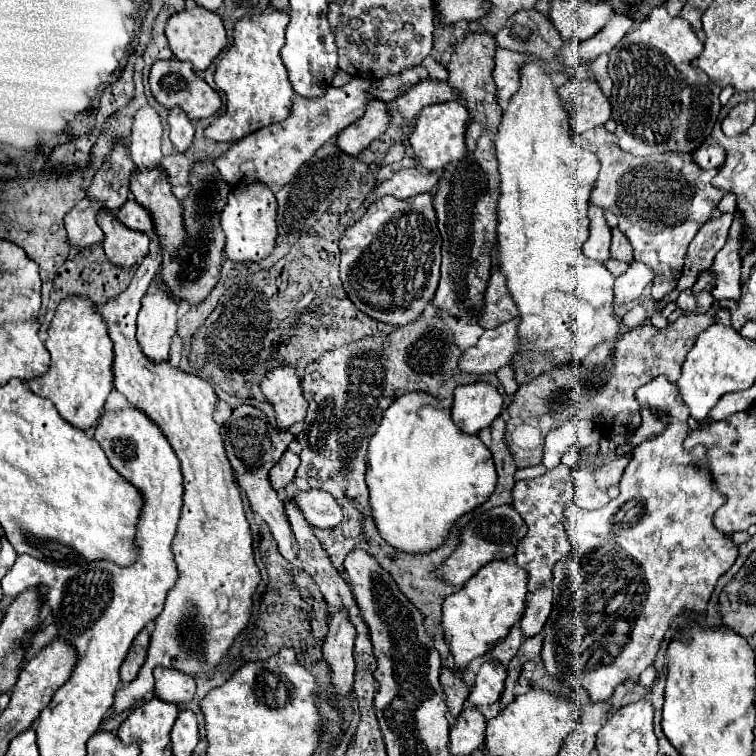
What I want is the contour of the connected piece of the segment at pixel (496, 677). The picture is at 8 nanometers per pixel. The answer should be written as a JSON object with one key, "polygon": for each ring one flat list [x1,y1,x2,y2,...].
{"polygon":[[494,659,482,663,476,675,476,685,472,687,468,695,468,703,472,707,492,705,500,701,500,695,504,691,504,679,506,679,506,667]]}

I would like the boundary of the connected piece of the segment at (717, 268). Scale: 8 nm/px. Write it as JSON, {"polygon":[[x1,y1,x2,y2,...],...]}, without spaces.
{"polygon":[[740,213,734,215,734,223,730,227,730,239,726,245,716,253,714,263,708,267,710,275,714,275,712,285,712,297,714,299,738,299,740,295,740,235,744,229,744,221]]}

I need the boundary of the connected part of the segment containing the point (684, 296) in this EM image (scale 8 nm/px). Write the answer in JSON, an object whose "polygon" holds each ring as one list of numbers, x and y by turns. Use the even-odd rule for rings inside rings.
{"polygon":[[690,289,680,291,680,295,678,295,678,299,676,299,676,305,678,305,682,311,686,311,686,313,694,313,694,311,696,311,696,297,692,295]]}

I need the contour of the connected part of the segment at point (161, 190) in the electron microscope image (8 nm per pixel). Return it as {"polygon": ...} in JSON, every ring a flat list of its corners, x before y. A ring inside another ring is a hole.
{"polygon":[[134,167,132,179,130,179,130,191,136,195,136,201,150,209,156,225,156,233,162,237,162,249,168,253,176,253,176,249,184,243,184,227,182,227,182,205,172,193,172,185,168,183,168,173,162,167]]}

